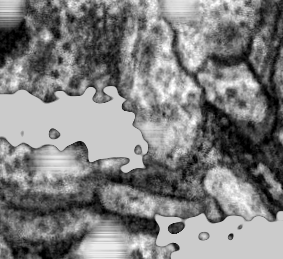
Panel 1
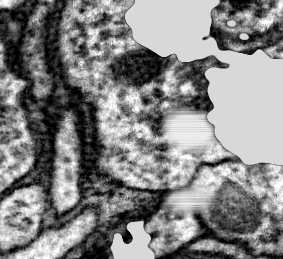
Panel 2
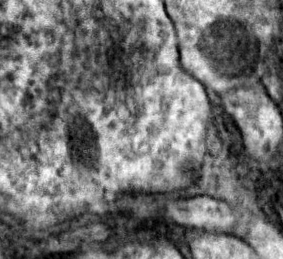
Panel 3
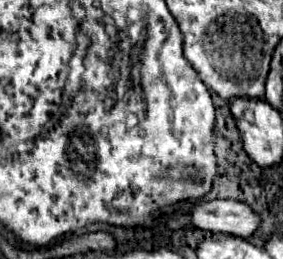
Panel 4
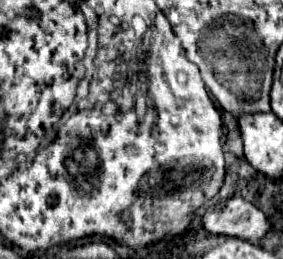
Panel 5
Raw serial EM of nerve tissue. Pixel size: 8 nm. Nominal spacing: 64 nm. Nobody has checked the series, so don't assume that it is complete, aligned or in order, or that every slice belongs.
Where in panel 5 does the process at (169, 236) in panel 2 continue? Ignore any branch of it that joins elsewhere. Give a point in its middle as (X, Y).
(266, 139)

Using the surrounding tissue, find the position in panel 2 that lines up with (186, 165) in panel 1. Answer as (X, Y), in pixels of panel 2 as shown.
(113, 176)

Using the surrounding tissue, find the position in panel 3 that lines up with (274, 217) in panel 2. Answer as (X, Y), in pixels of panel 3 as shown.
(233, 7)

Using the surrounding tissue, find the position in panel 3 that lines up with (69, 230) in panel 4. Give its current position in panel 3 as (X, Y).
(69, 229)

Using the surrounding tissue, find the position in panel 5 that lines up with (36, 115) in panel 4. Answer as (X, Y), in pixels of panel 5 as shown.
(36, 116)

